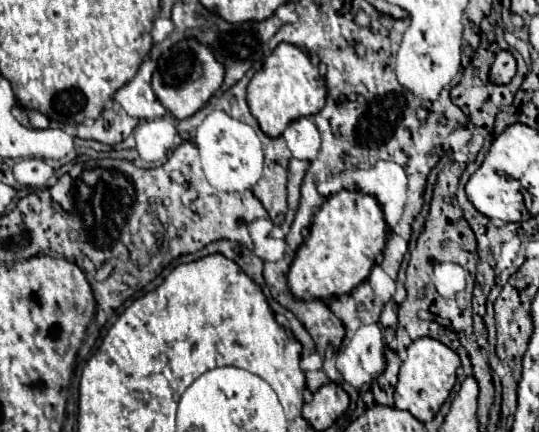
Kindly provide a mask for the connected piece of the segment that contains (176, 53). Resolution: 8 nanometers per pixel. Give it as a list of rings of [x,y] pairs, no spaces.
[[[188,37],[162,53],[162,57],[158,59],[158,67],[152,75],[152,89],[160,103],[176,119],[188,119],[208,103],[208,99],[220,89],[222,81],[224,65],[212,55],[212,49],[204,47],[204,43],[200,43],[198,39]]]

